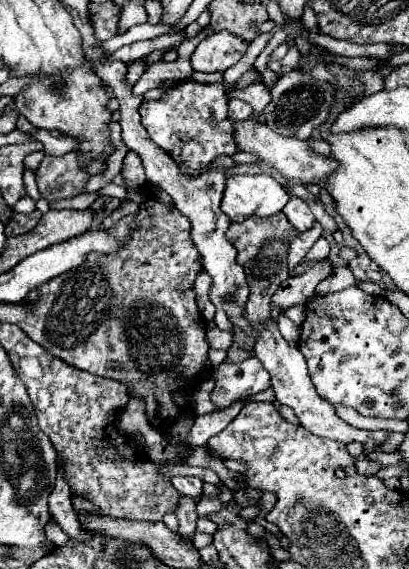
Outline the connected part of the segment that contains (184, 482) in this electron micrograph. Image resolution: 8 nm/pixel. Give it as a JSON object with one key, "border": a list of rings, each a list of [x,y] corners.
{"border":[[[172,477],[172,485],[182,495],[190,495],[194,499],[202,495],[202,479],[198,477]]]}

